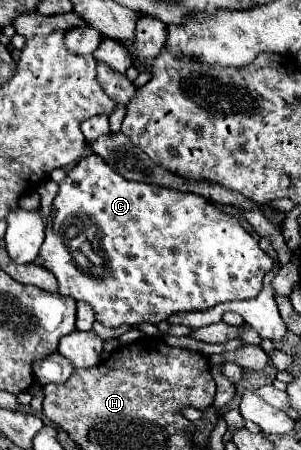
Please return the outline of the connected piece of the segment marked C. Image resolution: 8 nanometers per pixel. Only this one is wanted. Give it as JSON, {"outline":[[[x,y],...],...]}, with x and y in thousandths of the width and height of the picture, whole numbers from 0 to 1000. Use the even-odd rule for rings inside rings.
{"outline":[[[292,344],[292,349],[266,353],[239,371],[239,380],[199,402],[199,420],[179,438],[173,473],[166,473],[159,504],[153,504],[153,531],[133,549],[133,571],[146,580],[146,593],[179,607],[186,624],[193,624],[193,651],[233,656],[252,669],[292,673],[319,696],[319,713],[352,727],[399,727],[412,718],[425,718],[425,722],[458,722],[458,718],[525,722],[532,713],[551,713],[565,700],[598,696],[598,691],[684,691],[724,673],[751,673],[751,669],[777,669],[777,664],[837,664],[864,651],[870,620],[904,598],[904,576],[857,549],[857,536],[797,500],[791,482],[744,473],[738,464],[704,456],[691,442],[645,433],[645,429],[598,429],[598,424],[551,420],[551,416],[425,402],[425,398],[399,393],[372,371],[359,371],[326,344]]]}

